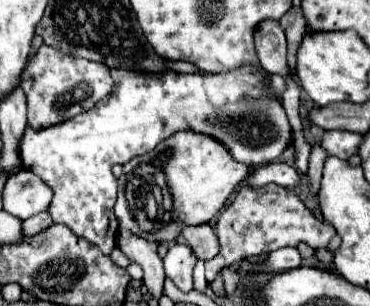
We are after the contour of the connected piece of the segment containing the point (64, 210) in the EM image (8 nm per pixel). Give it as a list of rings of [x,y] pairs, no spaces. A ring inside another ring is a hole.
[[[236,69],[234,73],[216,73],[216,75],[198,75],[198,73],[134,73],[134,71],[118,71],[112,93],[98,101],[92,109],[62,121],[58,125],[32,129],[26,127],[20,139],[20,163],[22,169],[32,171],[38,175],[54,193],[48,213],[52,215],[54,223],[68,225],[74,233],[98,245],[104,255],[110,255],[116,247],[116,233],[118,233],[118,219],[114,215],[116,203],[116,177],[112,175],[114,163],[128,163],[134,157],[150,153],[160,141],[170,137],[182,129],[194,129],[202,133],[210,133],[220,137],[220,141],[230,149],[236,161],[246,165],[264,165],[272,163],[282,155],[286,145],[290,143],[290,123],[282,109],[280,97],[268,91],[268,77],[262,73],[254,73],[252,69]]]

